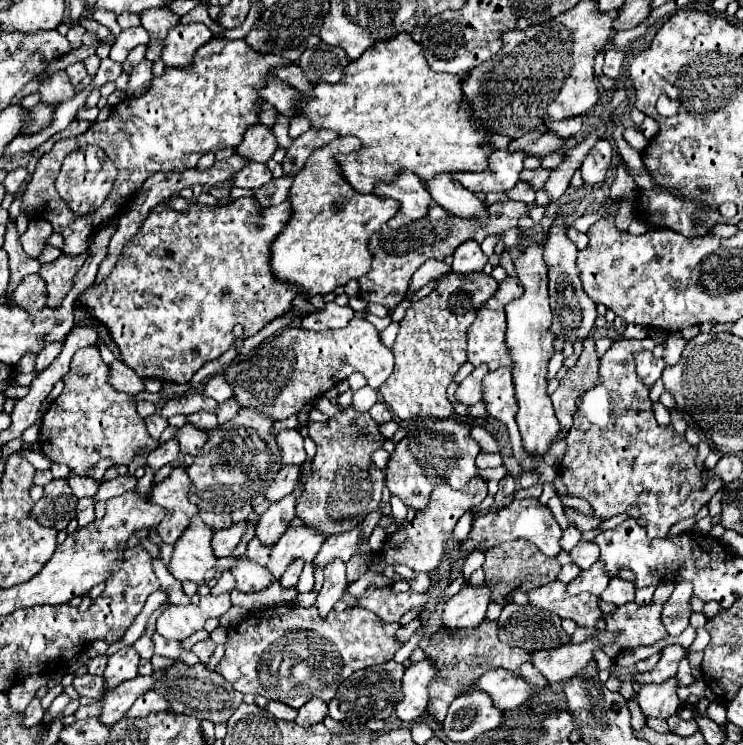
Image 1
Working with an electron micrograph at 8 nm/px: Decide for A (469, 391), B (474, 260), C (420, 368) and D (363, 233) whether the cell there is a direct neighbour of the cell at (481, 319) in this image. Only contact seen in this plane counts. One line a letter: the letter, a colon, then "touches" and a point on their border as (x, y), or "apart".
A: touches (483, 365)
B: apart
C: touches (474, 320)
D: apart

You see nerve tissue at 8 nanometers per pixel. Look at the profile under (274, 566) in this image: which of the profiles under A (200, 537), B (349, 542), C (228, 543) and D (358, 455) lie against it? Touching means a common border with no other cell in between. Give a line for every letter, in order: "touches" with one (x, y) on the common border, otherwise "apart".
A: apart
B: touches (318, 550)
C: apart
D: touches (314, 530)

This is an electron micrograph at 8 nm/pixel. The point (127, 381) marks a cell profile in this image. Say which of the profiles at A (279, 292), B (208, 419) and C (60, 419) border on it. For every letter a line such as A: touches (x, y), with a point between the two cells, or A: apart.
A: touches (132, 370)
B: apart
C: touches (113, 387)

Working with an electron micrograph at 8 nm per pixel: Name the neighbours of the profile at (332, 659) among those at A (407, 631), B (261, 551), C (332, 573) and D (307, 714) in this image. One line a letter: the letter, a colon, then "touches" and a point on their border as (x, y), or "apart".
A: touches (396, 638)
B: apart
C: touches (319, 615)
D: touches (311, 699)

